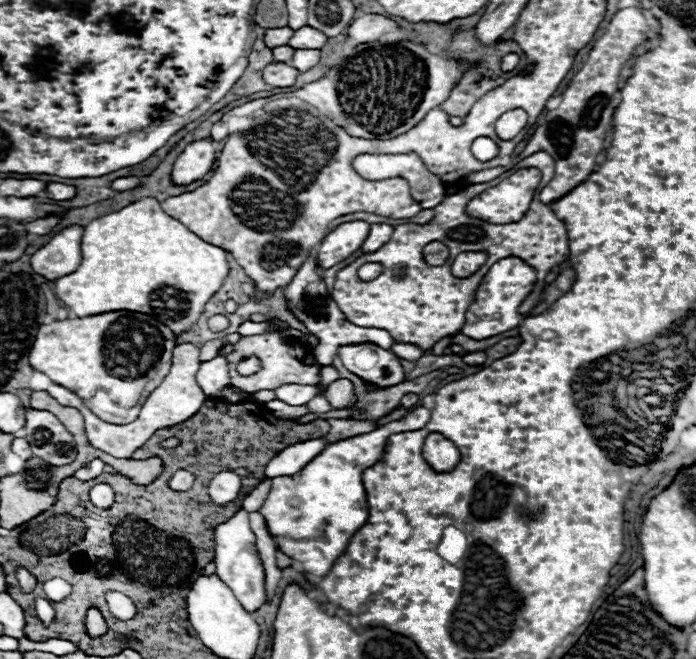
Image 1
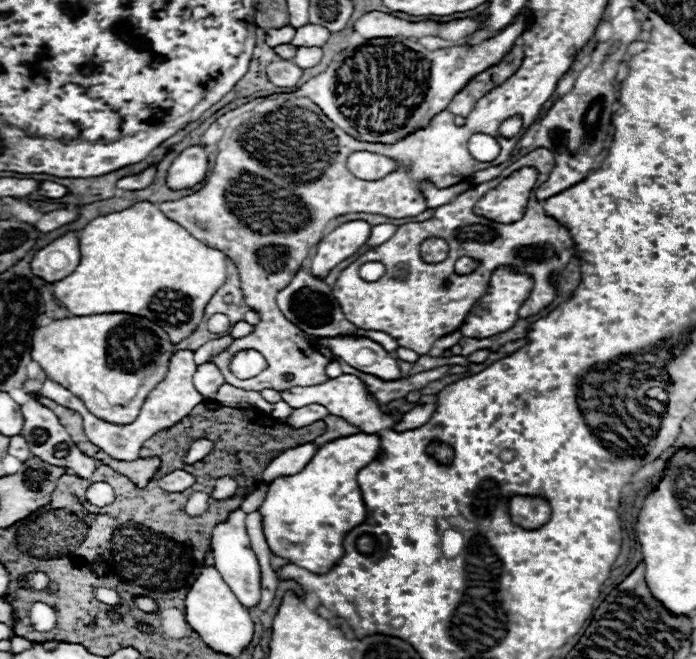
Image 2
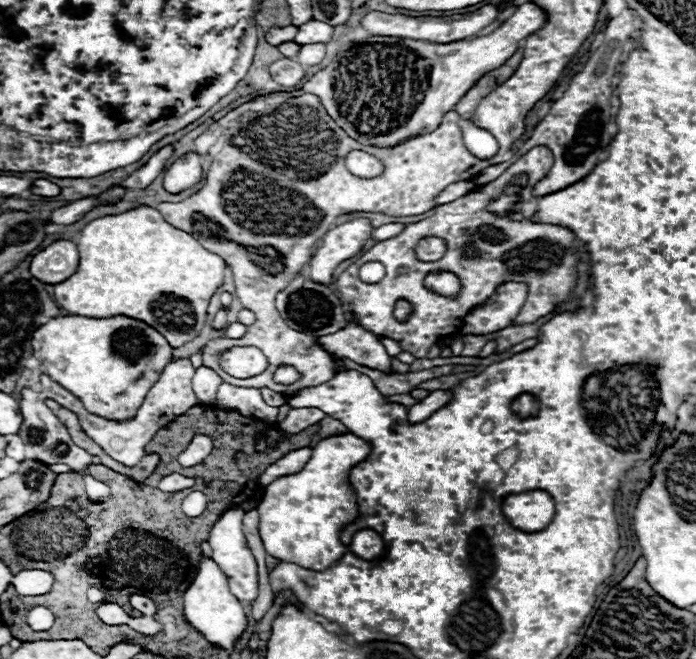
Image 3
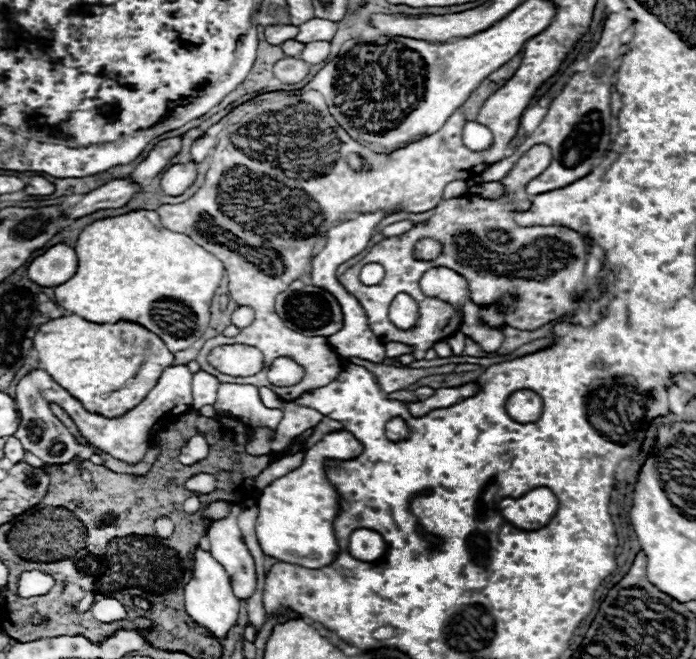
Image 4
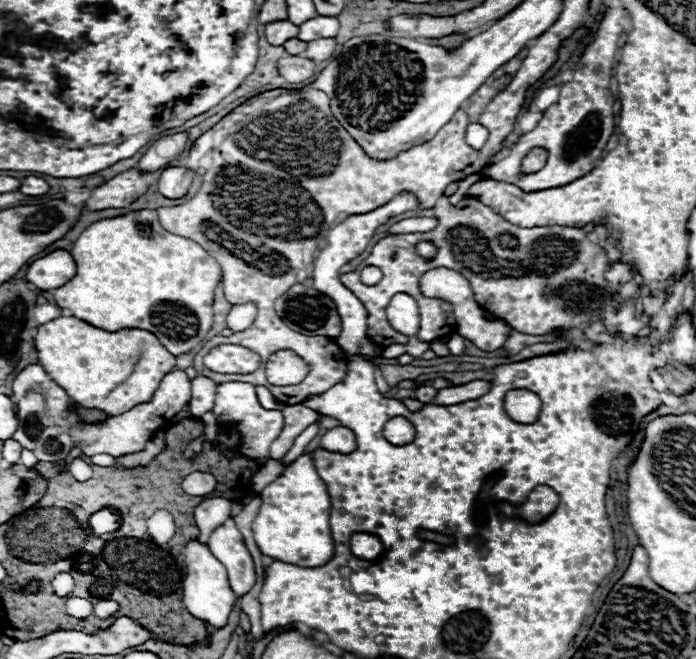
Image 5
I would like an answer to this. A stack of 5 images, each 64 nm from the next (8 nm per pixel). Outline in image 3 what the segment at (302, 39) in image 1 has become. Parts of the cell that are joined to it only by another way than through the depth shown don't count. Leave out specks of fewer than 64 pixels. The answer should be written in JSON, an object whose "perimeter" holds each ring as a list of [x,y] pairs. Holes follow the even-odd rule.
{"perimeter":[[[310,20],[310,22],[306,22],[304,26],[298,28],[294,42],[298,42],[300,46],[302,44],[326,44],[332,38],[332,32],[334,32],[332,26],[328,26],[324,22]]]}

